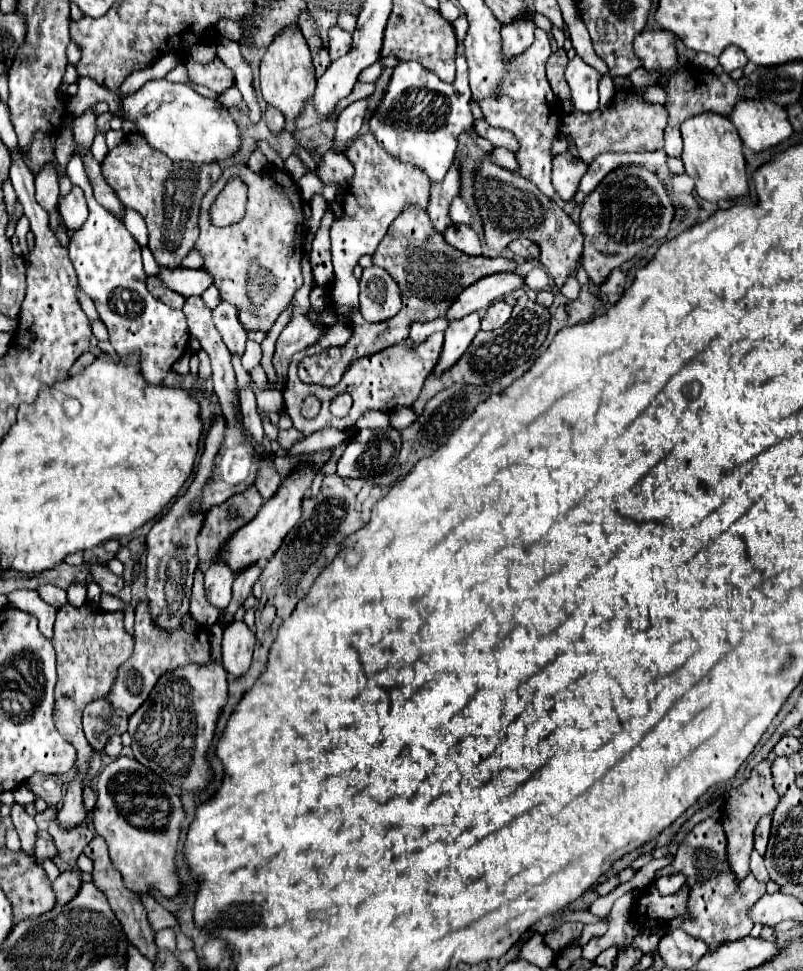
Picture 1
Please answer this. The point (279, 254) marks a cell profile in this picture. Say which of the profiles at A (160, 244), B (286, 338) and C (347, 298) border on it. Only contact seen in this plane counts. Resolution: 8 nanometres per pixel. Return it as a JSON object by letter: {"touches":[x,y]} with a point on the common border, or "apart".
{"A":{"touches":[199,209]},"B":{"touches":[302,277]},"C":"apart"}

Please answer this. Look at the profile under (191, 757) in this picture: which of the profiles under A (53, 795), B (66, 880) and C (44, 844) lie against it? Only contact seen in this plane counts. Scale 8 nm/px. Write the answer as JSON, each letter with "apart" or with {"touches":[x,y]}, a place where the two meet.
{"A":"apart","B":"apart","C":"apart"}

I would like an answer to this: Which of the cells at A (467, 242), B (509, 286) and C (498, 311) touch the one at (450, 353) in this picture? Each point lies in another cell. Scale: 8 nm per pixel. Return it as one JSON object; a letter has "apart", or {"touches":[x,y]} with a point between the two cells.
{"A":"apart","B":{"touches":[464,316]},"C":{"touches":[480,321]}}

